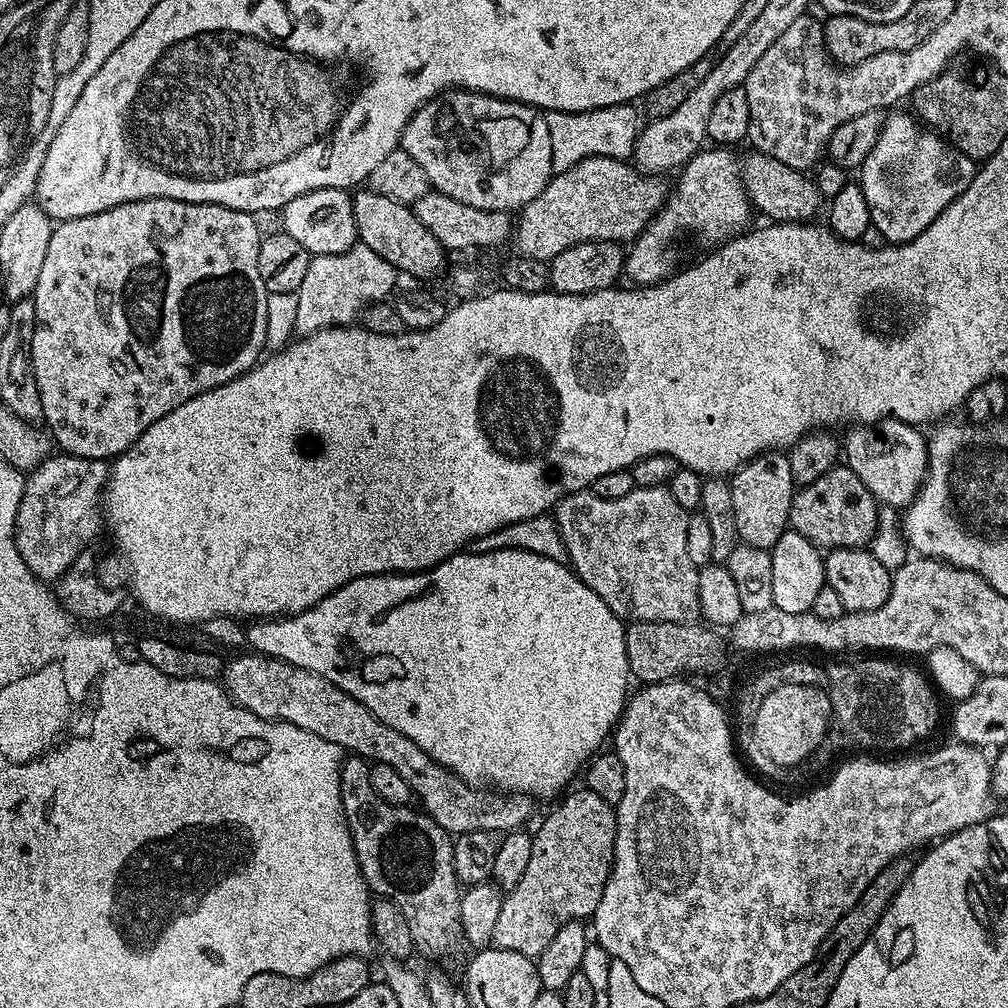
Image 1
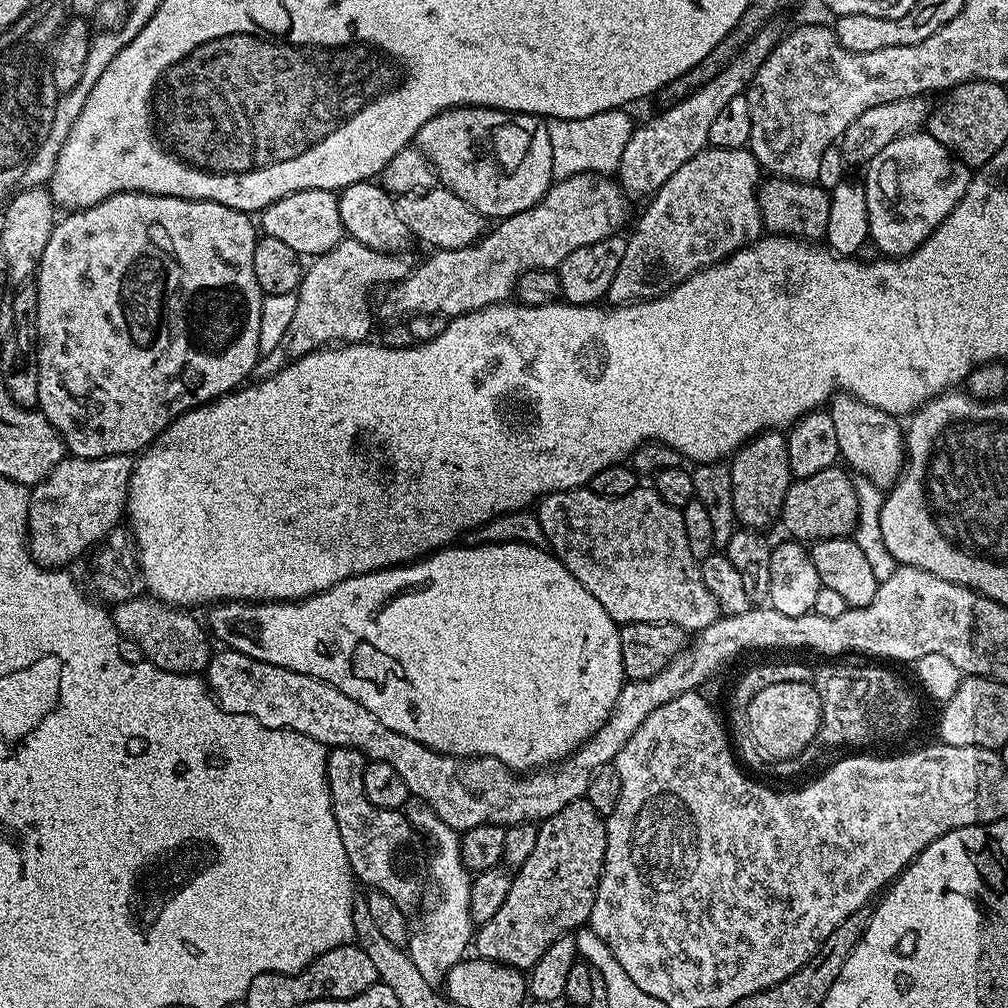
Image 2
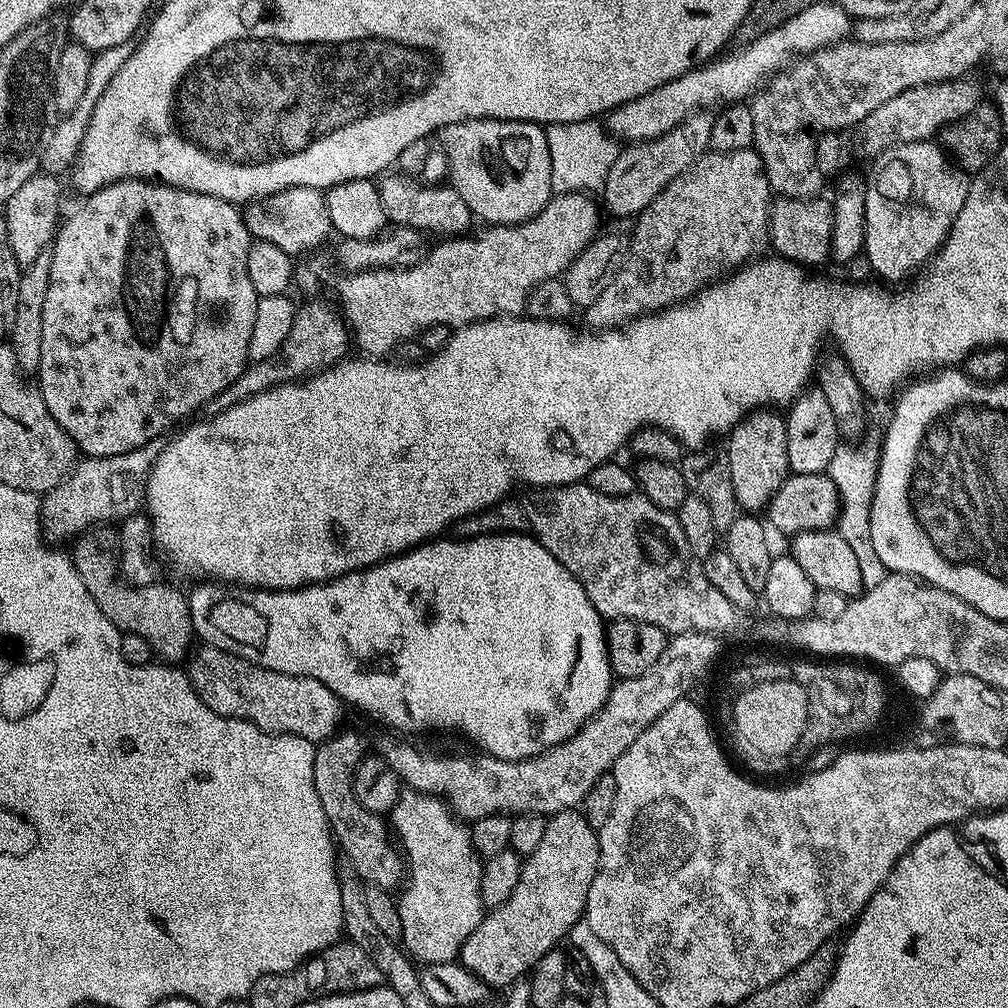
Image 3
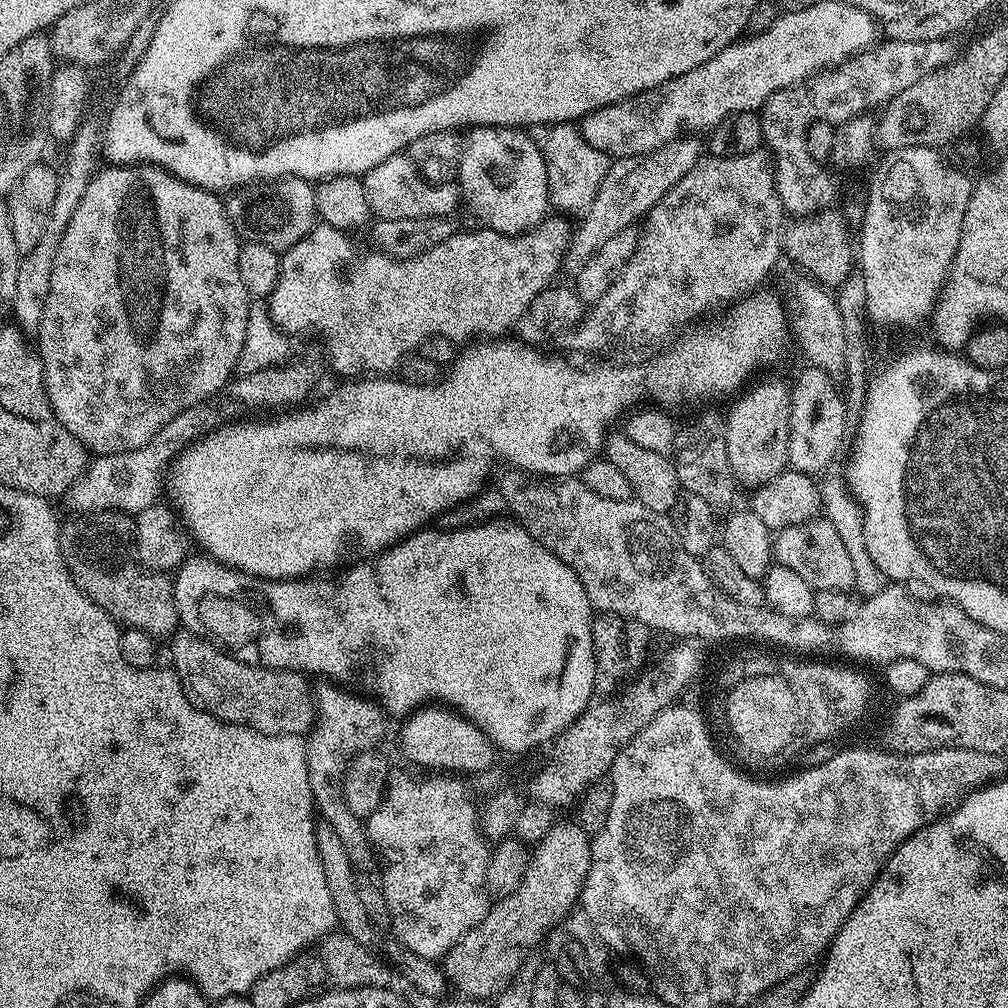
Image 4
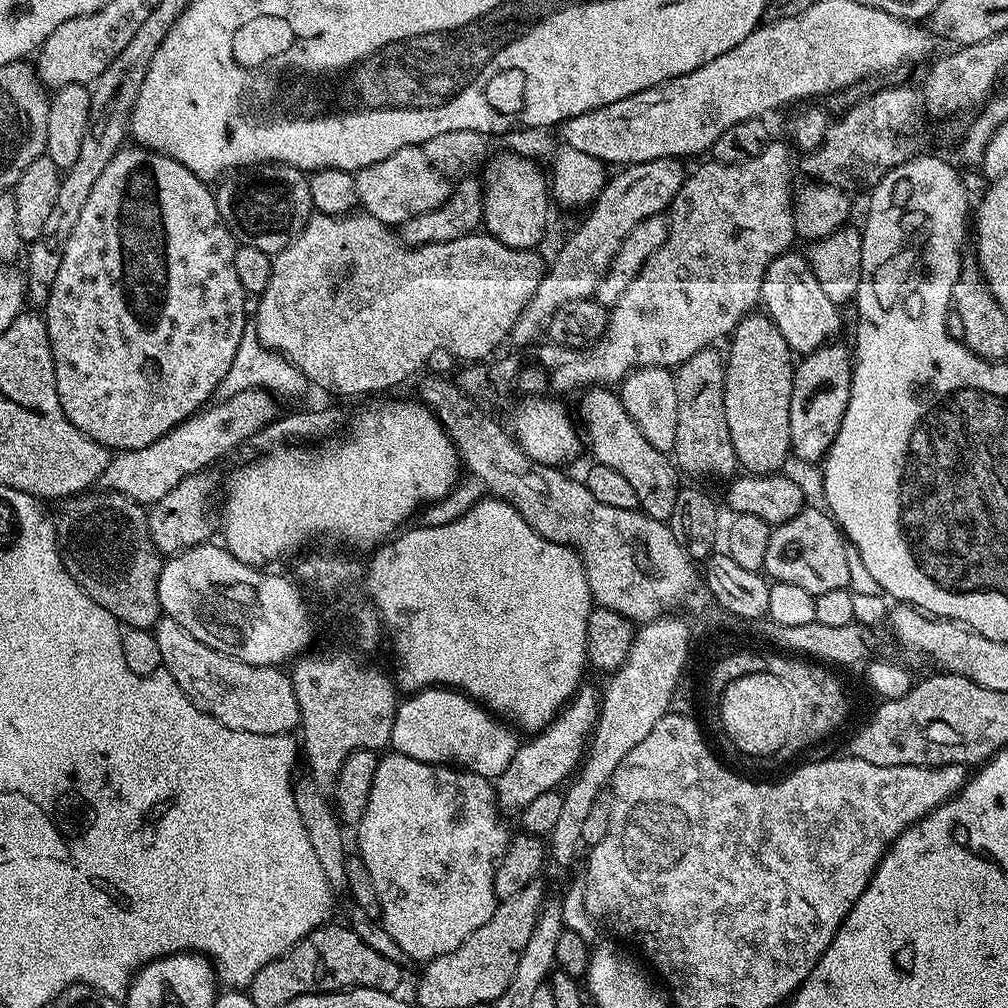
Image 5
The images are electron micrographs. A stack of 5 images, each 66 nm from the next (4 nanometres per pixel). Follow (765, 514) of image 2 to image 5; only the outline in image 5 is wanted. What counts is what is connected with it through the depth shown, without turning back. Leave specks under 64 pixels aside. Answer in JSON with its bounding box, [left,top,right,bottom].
[724,314,794,476]

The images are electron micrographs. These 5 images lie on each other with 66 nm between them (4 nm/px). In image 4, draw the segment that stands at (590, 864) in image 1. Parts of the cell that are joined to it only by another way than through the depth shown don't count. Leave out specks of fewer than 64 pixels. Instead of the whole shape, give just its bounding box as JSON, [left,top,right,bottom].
[442,823,592,1002]

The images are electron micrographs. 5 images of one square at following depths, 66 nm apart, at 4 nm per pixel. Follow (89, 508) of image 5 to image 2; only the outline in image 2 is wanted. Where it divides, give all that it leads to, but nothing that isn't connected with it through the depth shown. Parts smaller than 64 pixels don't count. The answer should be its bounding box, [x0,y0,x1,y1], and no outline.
[110,598,214,676]

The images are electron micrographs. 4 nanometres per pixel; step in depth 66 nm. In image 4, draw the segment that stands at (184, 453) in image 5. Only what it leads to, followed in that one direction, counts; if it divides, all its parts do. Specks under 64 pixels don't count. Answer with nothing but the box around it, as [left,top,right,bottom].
[66,362,316,514]

